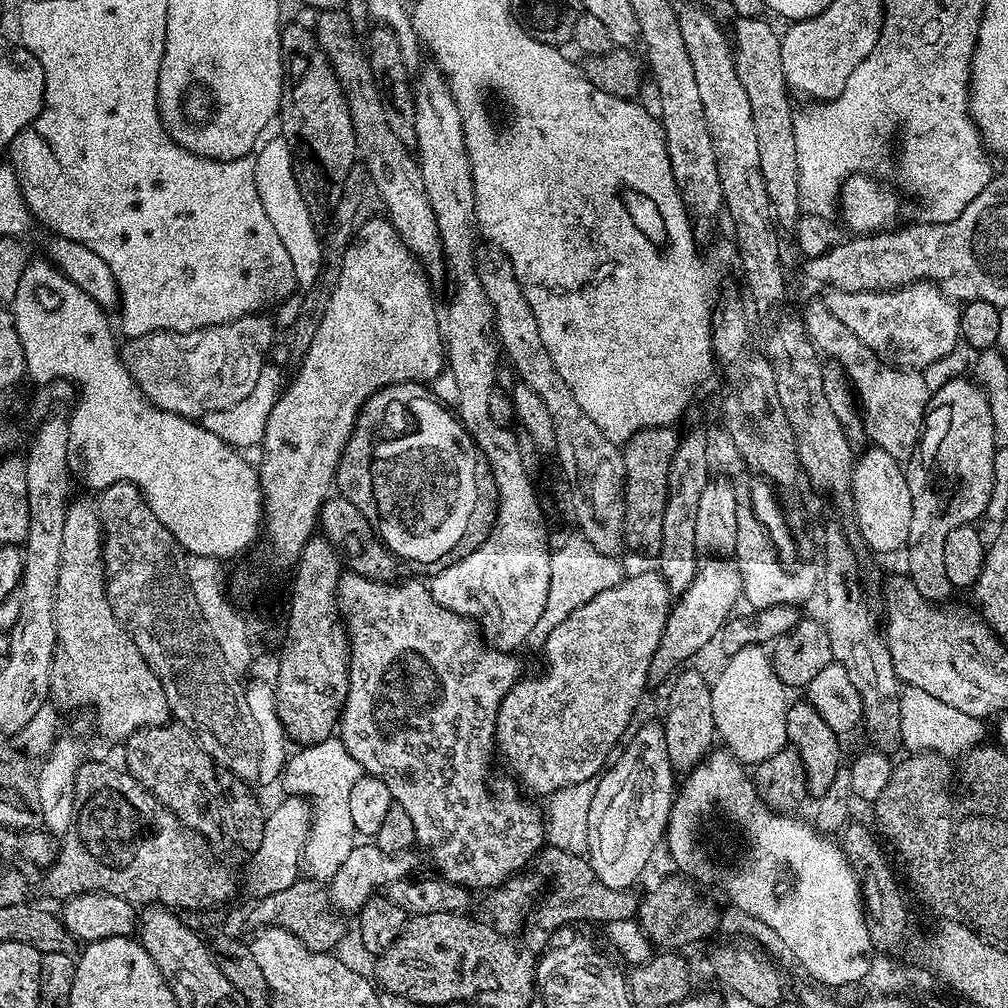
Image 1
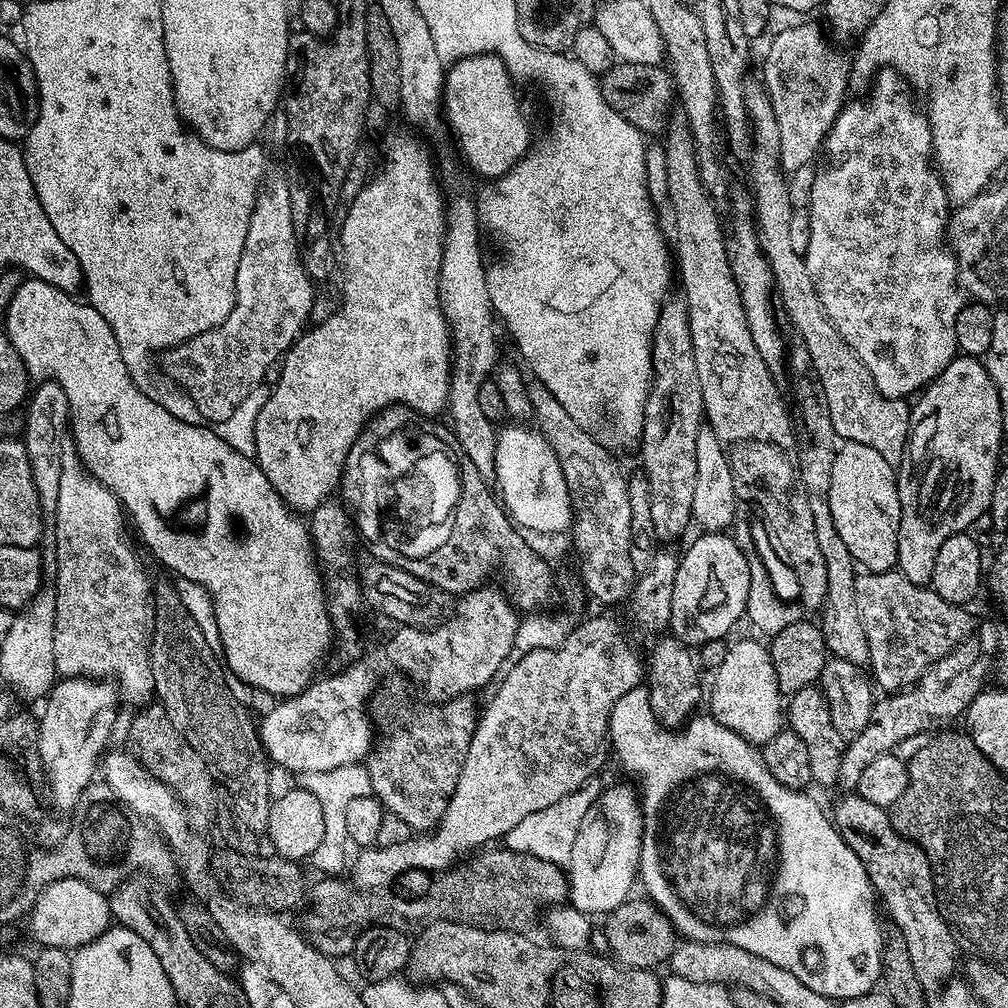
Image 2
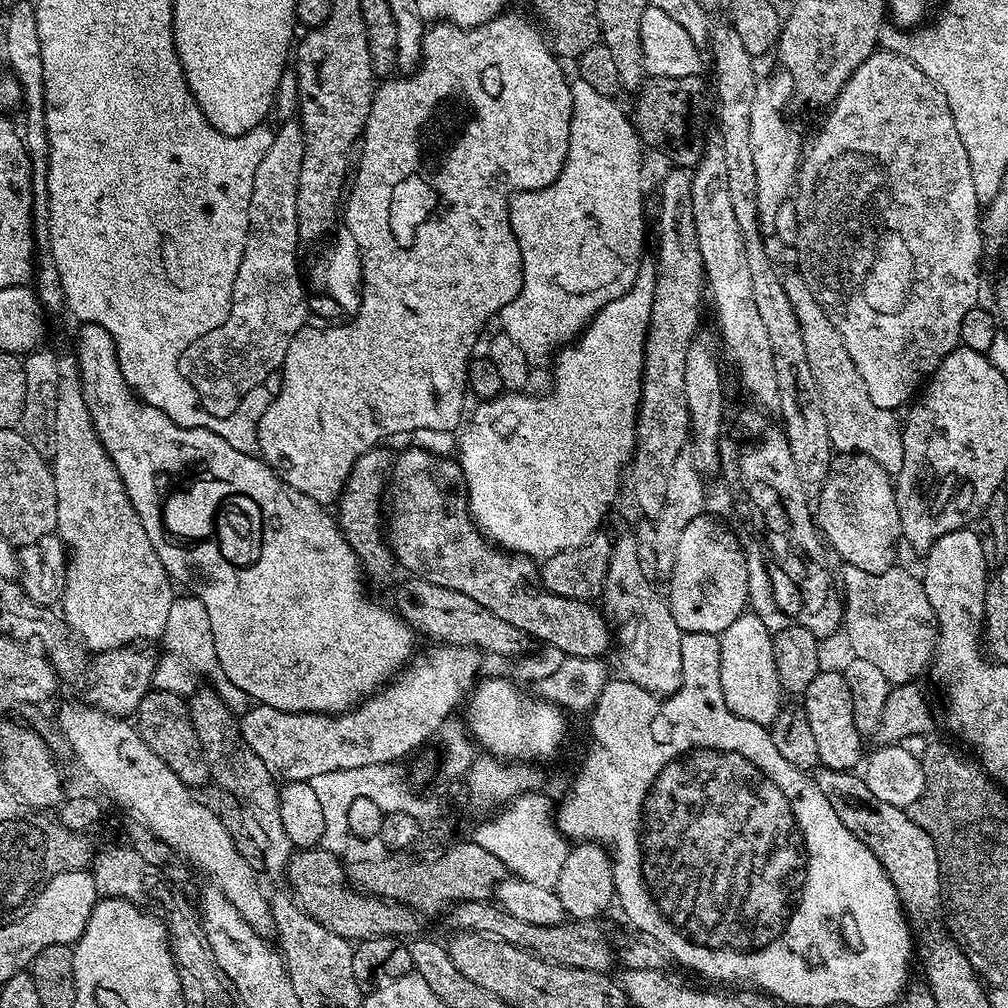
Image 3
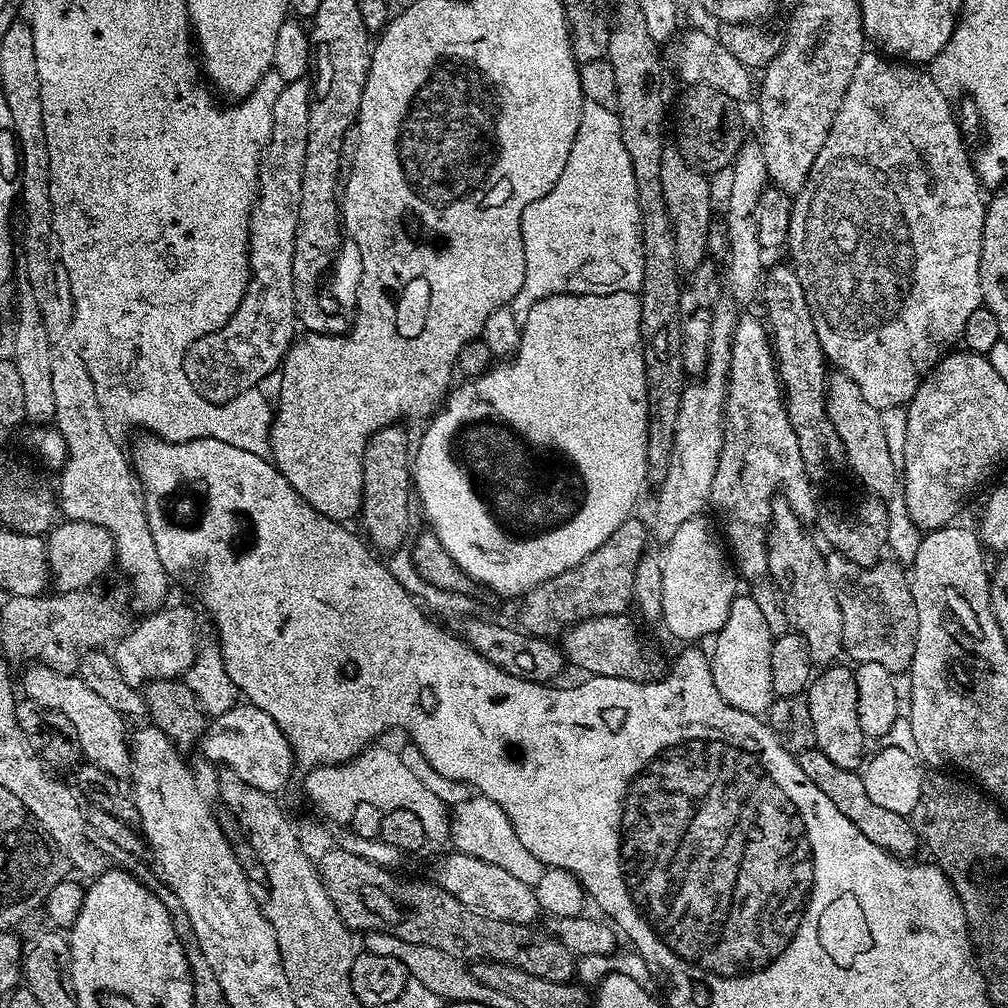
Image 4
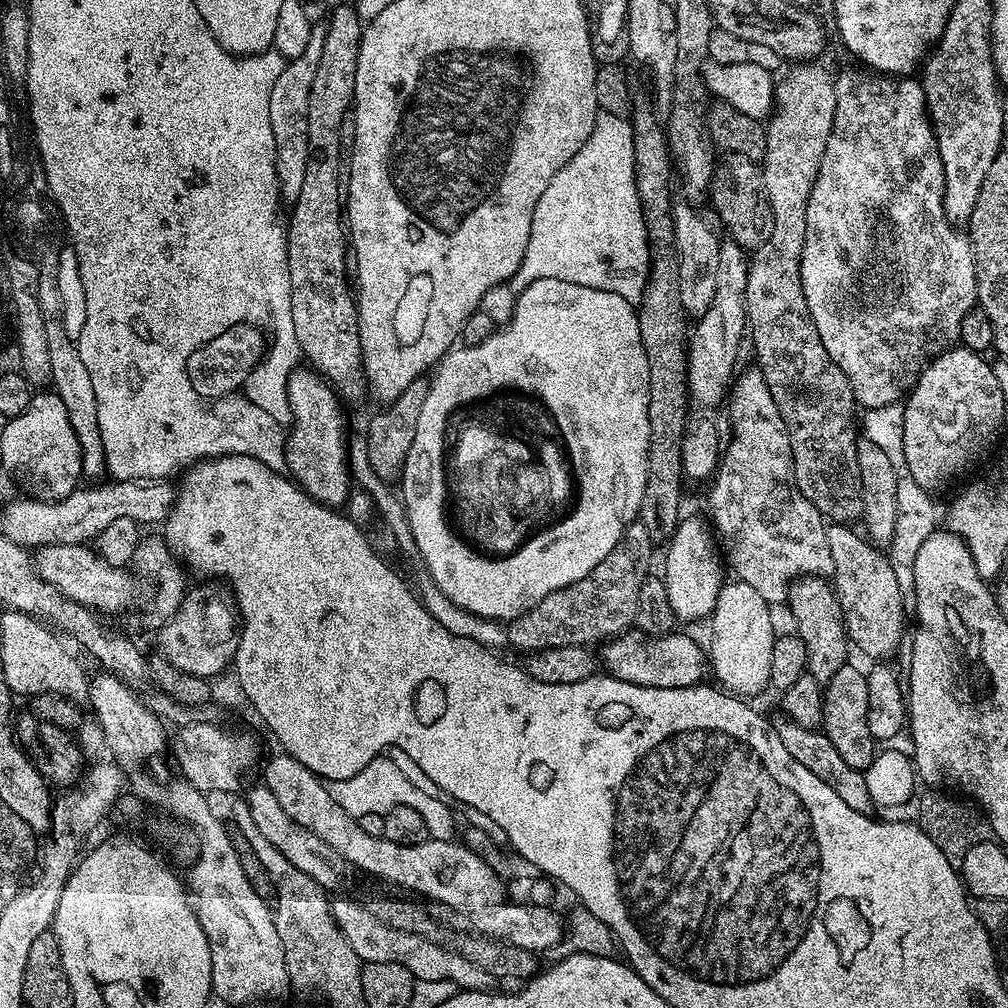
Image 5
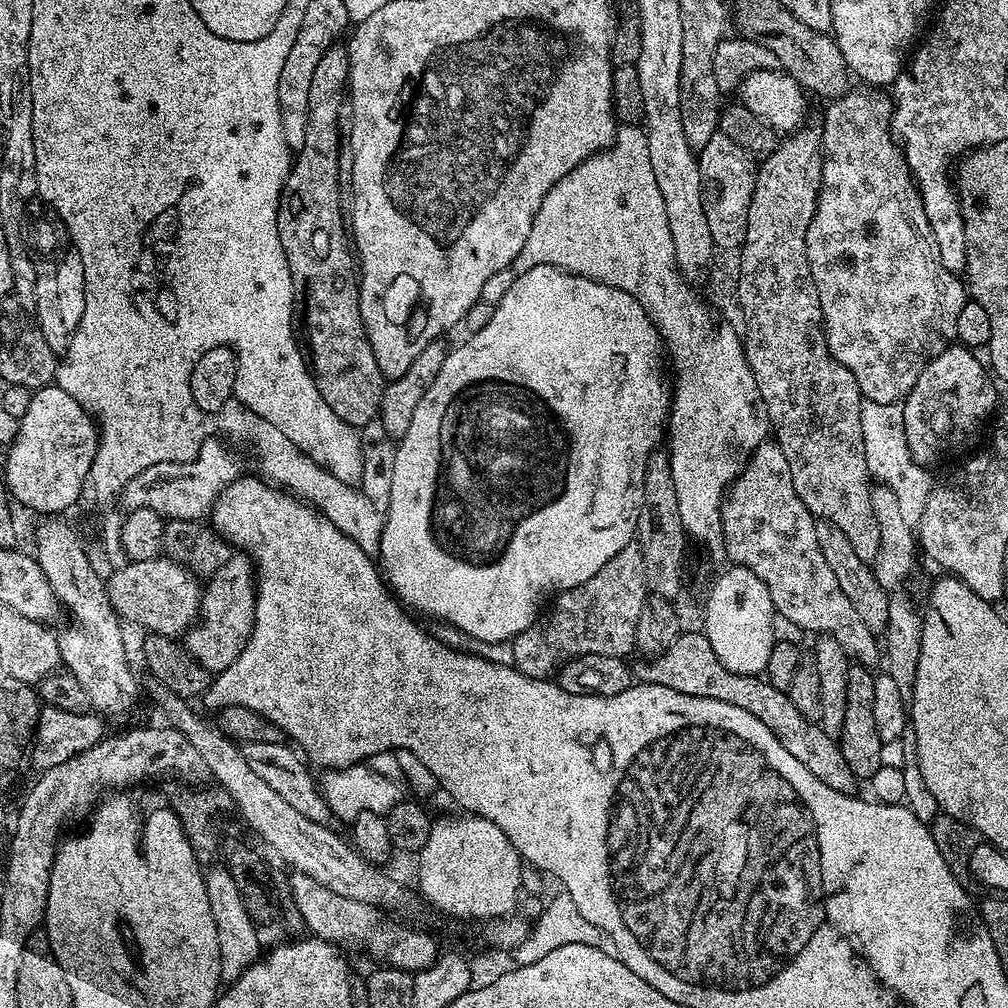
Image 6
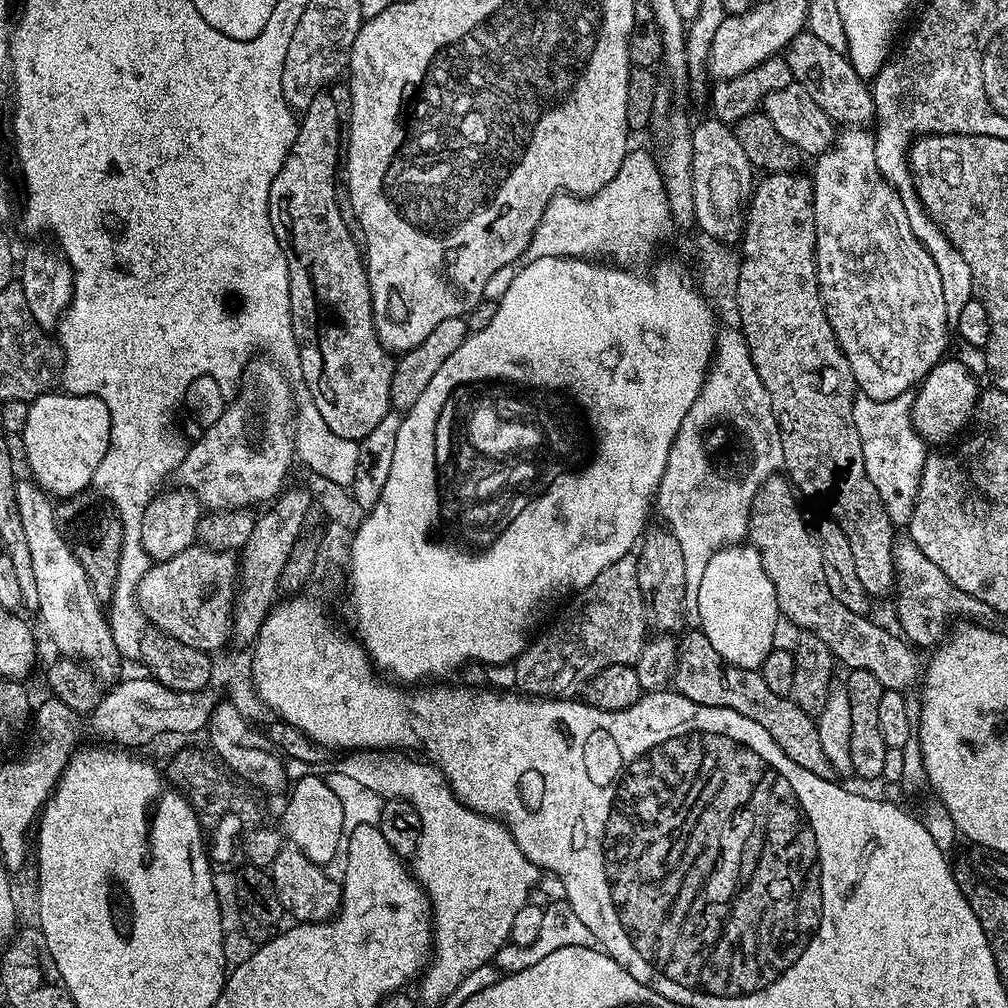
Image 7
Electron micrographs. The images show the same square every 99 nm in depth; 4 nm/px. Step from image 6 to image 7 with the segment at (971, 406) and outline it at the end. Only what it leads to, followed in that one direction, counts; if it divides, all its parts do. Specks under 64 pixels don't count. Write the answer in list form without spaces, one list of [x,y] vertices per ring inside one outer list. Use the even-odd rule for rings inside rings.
[[[945,358],[936,364],[930,374],[921,380],[912,401],[912,421],[918,434],[929,445],[938,446],[956,436],[964,428],[964,423],[973,419],[976,401],[980,398],[981,385],[976,385],[976,376],[960,360]]]

